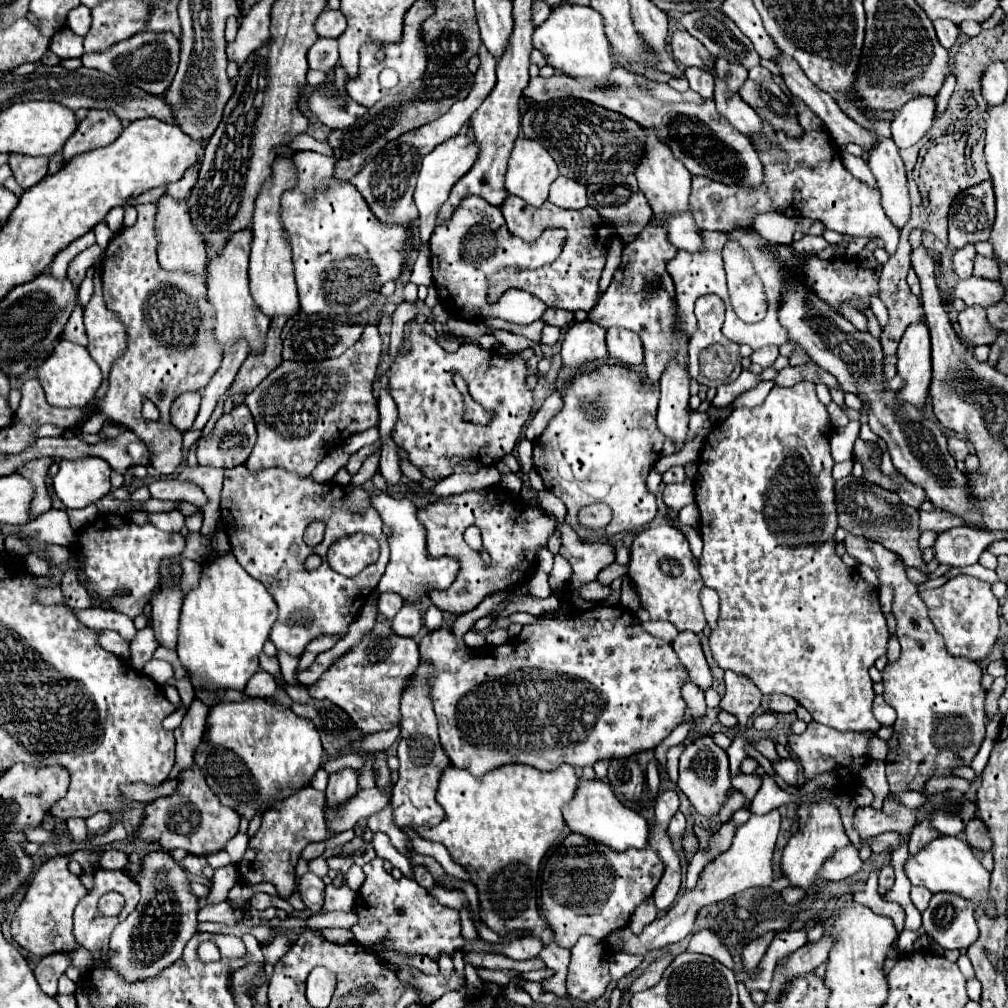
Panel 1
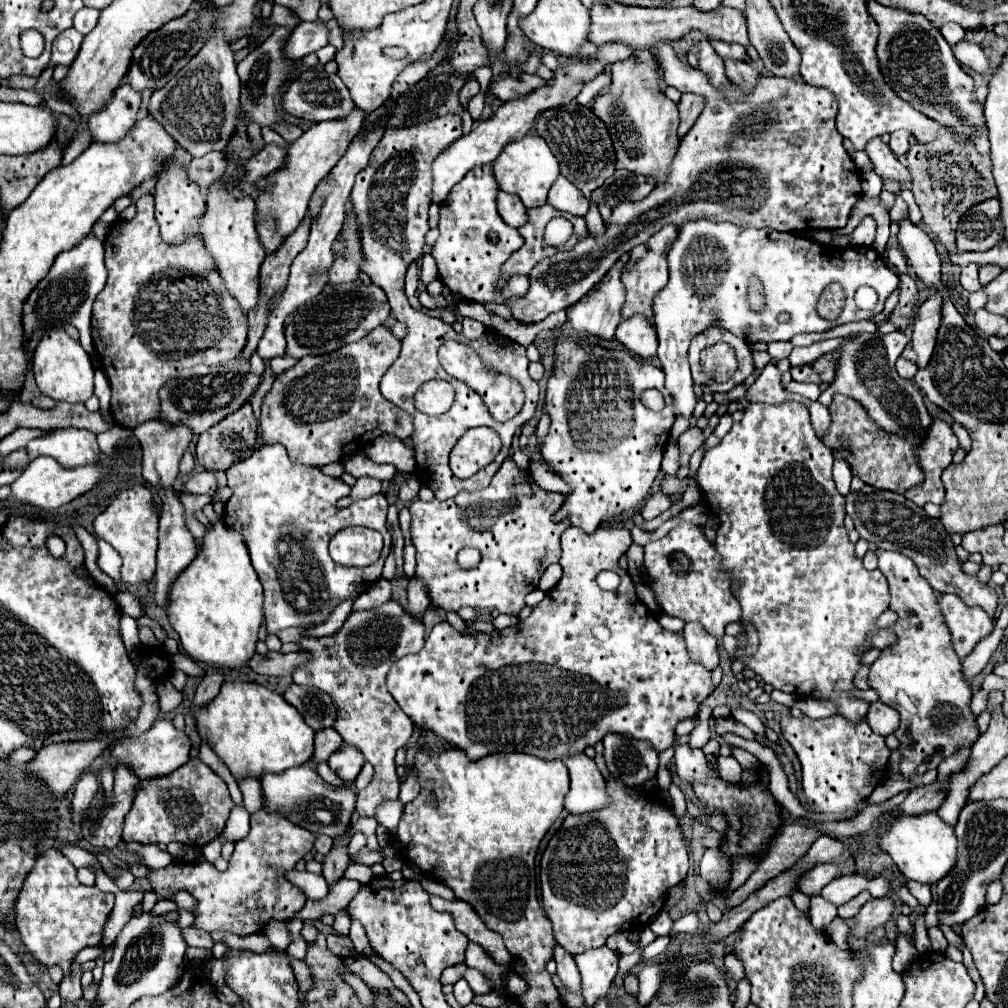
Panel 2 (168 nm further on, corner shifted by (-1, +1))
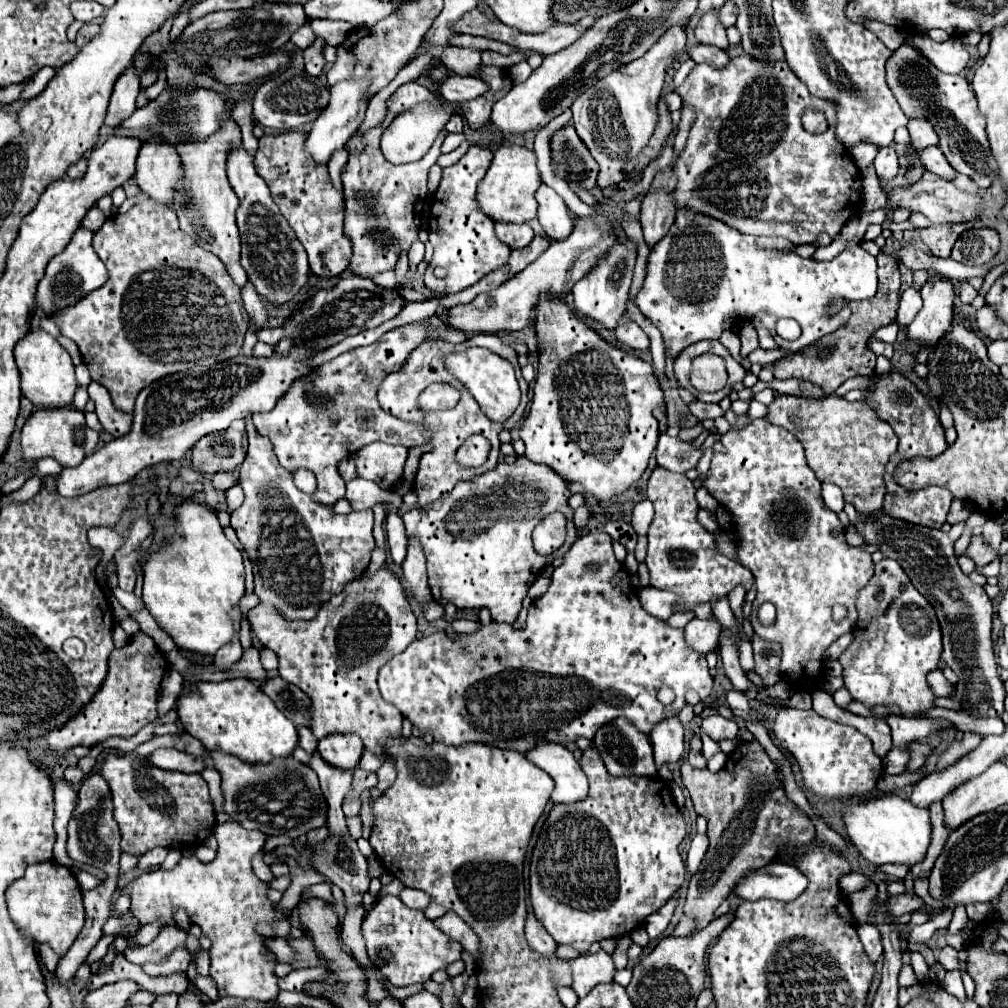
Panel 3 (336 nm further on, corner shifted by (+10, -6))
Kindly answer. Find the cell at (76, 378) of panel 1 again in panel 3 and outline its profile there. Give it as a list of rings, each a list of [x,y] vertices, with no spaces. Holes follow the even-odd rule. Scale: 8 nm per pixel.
[[[30,331],[20,343],[14,347],[16,365],[20,371],[20,391],[26,399],[30,399],[36,407],[68,407],[72,405],[74,391],[78,389],[74,377],[74,365],[68,351],[46,331]]]

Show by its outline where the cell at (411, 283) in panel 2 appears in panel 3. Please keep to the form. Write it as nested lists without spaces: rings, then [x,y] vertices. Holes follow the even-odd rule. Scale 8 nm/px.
[[[418,239],[416,243],[412,243],[408,257],[410,257],[410,267],[412,267],[412,269],[416,269],[416,265],[424,259],[424,243],[422,243],[420,239]]]

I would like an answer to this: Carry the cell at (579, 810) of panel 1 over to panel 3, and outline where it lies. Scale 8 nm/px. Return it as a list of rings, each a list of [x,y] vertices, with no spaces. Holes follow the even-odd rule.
[[[540,743],[540,747],[534,747],[524,757],[554,779],[554,803],[576,803],[588,795],[588,779],[564,745]]]

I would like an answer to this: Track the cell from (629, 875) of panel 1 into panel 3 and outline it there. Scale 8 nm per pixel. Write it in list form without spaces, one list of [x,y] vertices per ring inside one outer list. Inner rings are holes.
[[[594,743],[582,753],[580,759],[580,767],[586,773],[588,781],[590,781],[590,789],[588,789],[588,797],[582,799],[580,803],[570,803],[570,805],[554,805],[548,819],[544,821],[544,827],[538,835],[536,847],[532,851],[532,863],[530,863],[530,901],[532,901],[532,909],[536,919],[544,925],[544,929],[554,937],[554,941],[558,945],[572,945],[574,949],[578,949],[580,953],[586,953],[588,947],[594,941],[602,941],[606,937],[622,937],[632,933],[634,929],[638,929],[640,925],[644,925],[646,917],[652,915],[654,911],[658,911],[684,883],[686,877],[686,865],[678,853],[678,845],[682,843],[682,839],[686,837],[686,821],[682,817],[682,811],[678,809],[670,783],[660,779],[660,777],[614,777],[608,775],[604,761],[600,759],[600,753],[596,751]]]

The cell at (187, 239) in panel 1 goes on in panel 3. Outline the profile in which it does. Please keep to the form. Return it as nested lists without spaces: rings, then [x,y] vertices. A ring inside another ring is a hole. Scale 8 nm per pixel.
[[[160,139],[144,141],[136,161],[138,187],[152,199],[170,203],[182,179],[180,155]]]

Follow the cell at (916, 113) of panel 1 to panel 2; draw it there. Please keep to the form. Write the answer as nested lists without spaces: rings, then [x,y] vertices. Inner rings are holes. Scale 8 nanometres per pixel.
[[[899,130],[891,134],[889,148],[895,152],[895,156],[903,156],[909,150],[909,138],[911,138],[911,132],[907,130]]]

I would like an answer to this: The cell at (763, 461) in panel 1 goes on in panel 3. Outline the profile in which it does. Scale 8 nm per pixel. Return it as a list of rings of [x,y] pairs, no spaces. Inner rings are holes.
[[[756,419],[756,421],[754,421],[752,425],[748,425],[746,429],[740,429],[740,431],[730,429],[726,435],[720,437],[720,443],[724,445],[724,449],[722,449],[720,453],[714,453],[712,465],[710,465],[710,475],[704,479],[704,487],[716,497],[718,503],[722,503],[724,507],[728,507],[728,511],[732,513],[734,531],[742,537],[740,545],[738,545],[738,559],[740,559],[740,563],[742,563],[744,567],[748,567],[748,569],[752,571],[752,575],[754,575],[754,579],[756,579],[756,587],[758,587],[758,597],[756,597],[756,601],[754,601],[752,617],[750,617],[752,629],[754,629],[762,639],[778,641],[778,643],[782,645],[782,665],[780,665],[780,667],[782,667],[782,673],[784,673],[784,675],[792,675],[792,677],[784,677],[784,679],[796,681],[798,687],[814,689],[814,687],[820,685],[820,683],[818,683],[820,677],[816,677],[816,675],[820,675],[820,671],[822,671],[822,667],[824,667],[824,661],[822,661],[824,651],[826,651],[840,635],[852,631],[852,625],[854,625],[856,619],[858,619],[858,615],[856,615],[856,605],[854,605],[854,603],[856,603],[856,593],[858,593],[858,591],[870,581],[870,577],[874,575],[872,555],[870,555],[868,551],[860,549],[860,547],[850,547],[850,545],[846,543],[846,537],[844,537],[846,527],[840,523],[838,515],[836,515],[834,511],[830,511],[830,509],[826,507],[826,503],[822,501],[822,495],[820,495],[820,481],[816,479],[814,471],[812,471],[812,469],[808,467],[808,463],[806,463],[802,443],[800,443],[792,433],[788,433],[788,431],[782,429],[782,427],[776,427],[776,425],[768,423],[766,419]],[[766,601],[770,601],[770,603],[776,605],[776,621],[774,621],[774,625],[762,625],[762,623],[758,621],[758,613],[756,613],[756,611],[758,611],[758,607],[760,607],[762,603],[766,603]],[[834,605],[844,605],[844,607],[848,609],[848,615],[846,615],[840,623],[832,619],[832,607],[834,607]]]

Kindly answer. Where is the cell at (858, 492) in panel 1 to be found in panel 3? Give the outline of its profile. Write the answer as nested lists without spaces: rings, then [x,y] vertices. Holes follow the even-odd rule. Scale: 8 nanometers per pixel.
[[[880,513],[880,519],[870,517],[866,523],[860,517],[856,529],[866,539],[866,543],[878,545],[884,557],[892,557],[902,565],[912,585],[930,601],[938,615],[944,641],[942,659],[960,677],[960,681],[956,687],[956,699],[936,699],[936,707],[954,705],[954,709],[984,709],[984,717],[1000,717],[1006,691],[1002,679],[998,677],[998,665],[990,637],[992,603],[982,585],[974,585],[960,571],[954,553],[954,543],[962,535],[964,523],[952,525],[948,533],[942,533]]]

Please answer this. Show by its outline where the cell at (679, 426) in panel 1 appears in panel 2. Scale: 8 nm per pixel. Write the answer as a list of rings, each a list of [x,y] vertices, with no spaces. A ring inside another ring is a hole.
[[[697,222],[685,224],[685,232],[679,232],[675,244],[671,246],[669,254],[669,284],[659,292],[653,304],[655,312],[655,328],[657,328],[657,338],[659,338],[659,348],[657,348],[657,358],[661,360],[661,370],[665,374],[665,388],[673,398],[673,412],[675,418],[685,418],[693,420],[693,410],[695,410],[695,392],[693,392],[693,380],[691,380],[691,370],[687,362],[687,348],[689,342],[695,334],[703,332],[713,318],[719,320],[719,324],[733,332],[735,336],[743,336],[741,340],[747,340],[749,344],[753,342],[775,342],[775,340],[791,340],[799,332],[825,332],[829,328],[835,328],[839,324],[847,322],[857,322],[863,318],[869,318],[871,314],[883,312],[885,300],[891,296],[891,292],[899,286],[899,278],[895,272],[887,268],[883,262],[881,254],[877,254],[873,248],[849,248],[849,250],[835,250],[833,246],[827,244],[817,244],[813,240],[795,236],[791,232],[777,232],[777,230],[755,230],[755,228],[737,228],[729,222],[713,224],[705,222],[705,226],[697,226]],[[757,274],[763,282],[765,288],[765,310],[757,316],[753,310],[749,310],[747,304],[747,276]],[[839,282],[845,292],[845,306],[841,310],[841,316],[837,320],[823,320],[817,314],[817,302],[821,292],[833,284]],[[861,286],[871,286],[879,294],[879,302],[873,310],[859,310],[853,302],[853,294]],[[781,312],[791,312],[791,320],[781,324],[777,322],[777,316]]]

